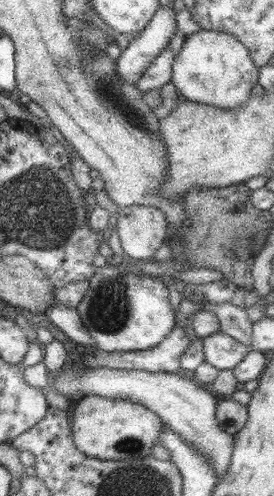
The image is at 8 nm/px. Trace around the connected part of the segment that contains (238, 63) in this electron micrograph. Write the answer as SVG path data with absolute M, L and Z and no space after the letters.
M201 29L184 37L178 54L173 58L171 82L186 101L214 107L241 107L256 84L257 70L246 47L231 34Z

